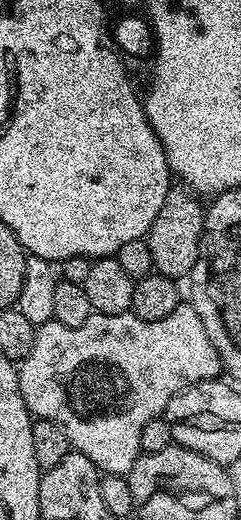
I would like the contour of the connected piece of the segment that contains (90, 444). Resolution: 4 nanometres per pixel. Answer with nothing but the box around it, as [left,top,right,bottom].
[18,304,223,475]

